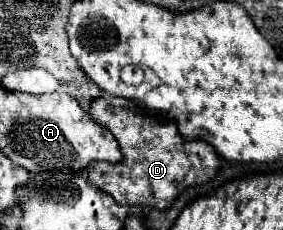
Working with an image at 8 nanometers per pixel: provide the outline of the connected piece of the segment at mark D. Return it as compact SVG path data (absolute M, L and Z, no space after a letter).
M114 95L94 99L90 115L116 137L124 159L116 165L102 161L92 165L88 183L110 193L120 205L148 205L152 199L152 209L168 209L188 187L210 183L220 169L220 159L212 145L206 141L184 141L176 125L160 125L156 119L148 119L128 99Z

